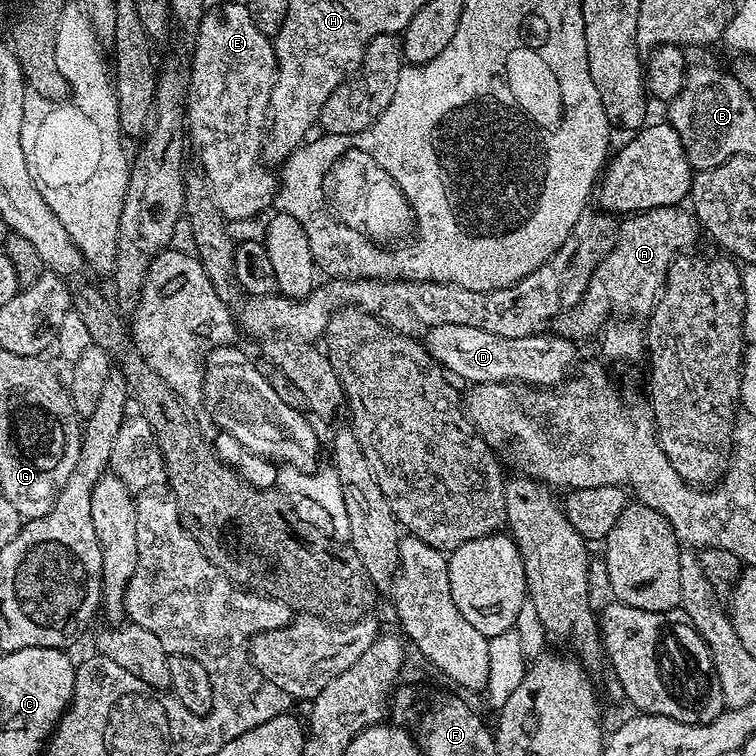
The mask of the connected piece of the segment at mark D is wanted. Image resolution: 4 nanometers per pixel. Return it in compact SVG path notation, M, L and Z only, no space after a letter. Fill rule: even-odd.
M453 324L429 328L422 343L445 373L451 374L457 381L468 380L469 385L515 382L539 386L544 390L555 389L569 379L568 371L571 370L572 363L576 360L577 348L577 345L567 336L537 334L526 338L502 338L498 334L490 334L486 330L478 330L474 326L454 326Z

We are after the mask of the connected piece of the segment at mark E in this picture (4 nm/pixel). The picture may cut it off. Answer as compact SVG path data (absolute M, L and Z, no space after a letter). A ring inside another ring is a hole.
M244 2L228 4L224 12L205 11L196 43L190 53L192 82L186 101L186 136L200 159L199 167L212 191L218 210L229 221L248 220L263 208L271 209L276 199L278 176L262 159L270 119L268 103L276 81L276 50L273 41L254 26Z

